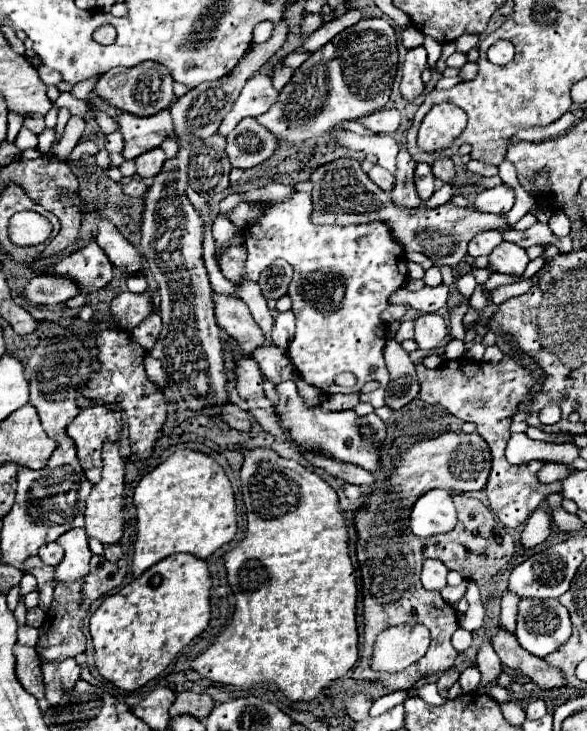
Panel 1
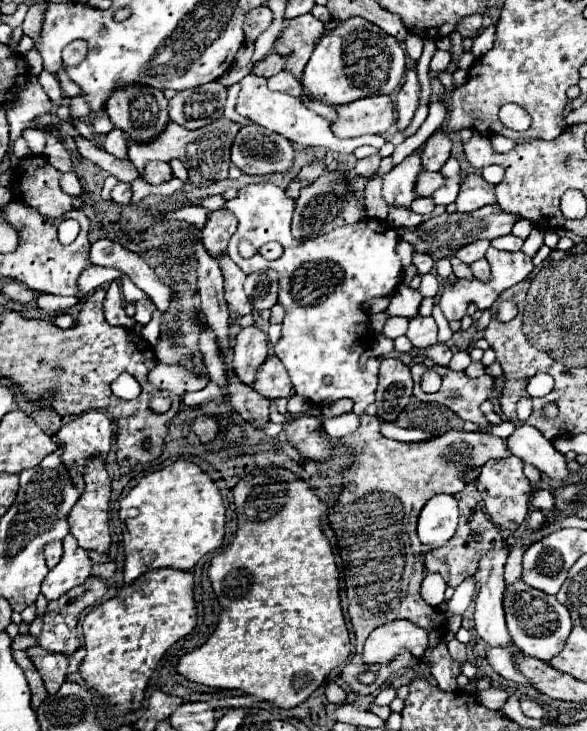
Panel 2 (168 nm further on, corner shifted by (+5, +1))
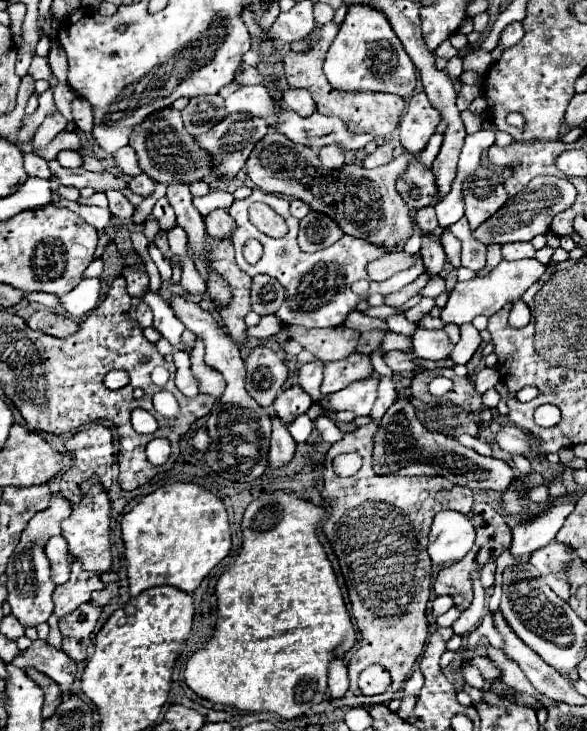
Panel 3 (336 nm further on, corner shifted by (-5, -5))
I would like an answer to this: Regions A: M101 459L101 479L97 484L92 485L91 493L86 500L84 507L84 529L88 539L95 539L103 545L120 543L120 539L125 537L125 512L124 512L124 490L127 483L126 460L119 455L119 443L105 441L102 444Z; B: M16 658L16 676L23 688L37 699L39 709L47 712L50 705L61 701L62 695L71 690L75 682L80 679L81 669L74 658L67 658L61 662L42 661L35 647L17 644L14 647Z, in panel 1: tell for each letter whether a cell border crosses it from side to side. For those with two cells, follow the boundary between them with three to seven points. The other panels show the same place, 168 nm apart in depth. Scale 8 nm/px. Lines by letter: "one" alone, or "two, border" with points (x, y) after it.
A: one
B: two, border (42, 661), (41, 675), (44, 696), (49, 705)

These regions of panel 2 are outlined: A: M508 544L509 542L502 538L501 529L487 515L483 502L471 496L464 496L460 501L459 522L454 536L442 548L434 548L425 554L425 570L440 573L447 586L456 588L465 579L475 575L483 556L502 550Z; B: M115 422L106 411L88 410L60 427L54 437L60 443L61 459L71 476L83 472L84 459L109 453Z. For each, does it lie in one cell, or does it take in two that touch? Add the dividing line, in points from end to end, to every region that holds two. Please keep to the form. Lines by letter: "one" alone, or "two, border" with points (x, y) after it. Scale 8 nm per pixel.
A: one
B: one

